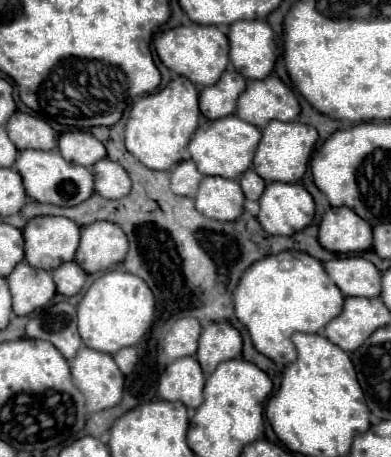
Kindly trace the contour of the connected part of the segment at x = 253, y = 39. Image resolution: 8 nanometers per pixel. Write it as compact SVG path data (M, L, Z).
M240 20L230 26L230 62L242 76L264 80L276 62L274 32L264 20Z

